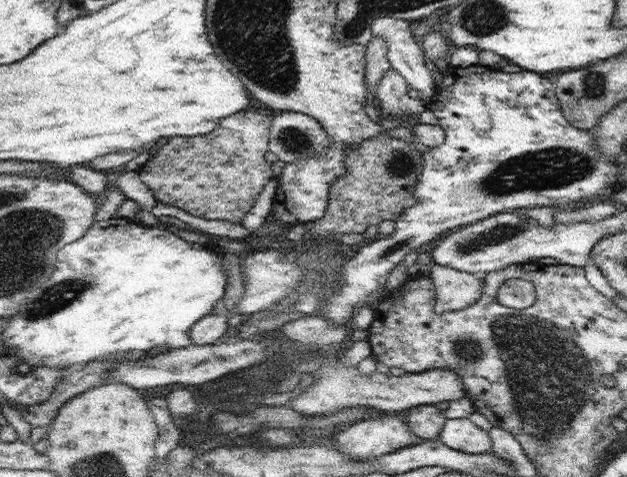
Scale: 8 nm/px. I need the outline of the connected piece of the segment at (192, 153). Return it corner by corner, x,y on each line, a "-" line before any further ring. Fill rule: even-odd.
249,108
223,118
219,126
205,136
171,138
167,144
159,148
157,154
150,155
149,159
137,170
138,175
151,189
158,202
177,206
203,219
223,219
239,224
245,214
253,208
259,193
273,176
272,163
265,158
265,154
269,151
268,144
273,119
272,116
257,113
254,108

